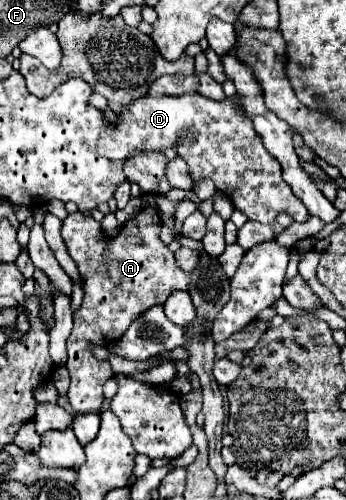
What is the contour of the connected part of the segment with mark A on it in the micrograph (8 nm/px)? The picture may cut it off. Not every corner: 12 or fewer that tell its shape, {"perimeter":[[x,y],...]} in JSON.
{"perimeter":[[150,207],[108,243],[80,212],[61,236],[84,281],[67,340],[68,401],[98,413],[110,345],[190,273]]}

